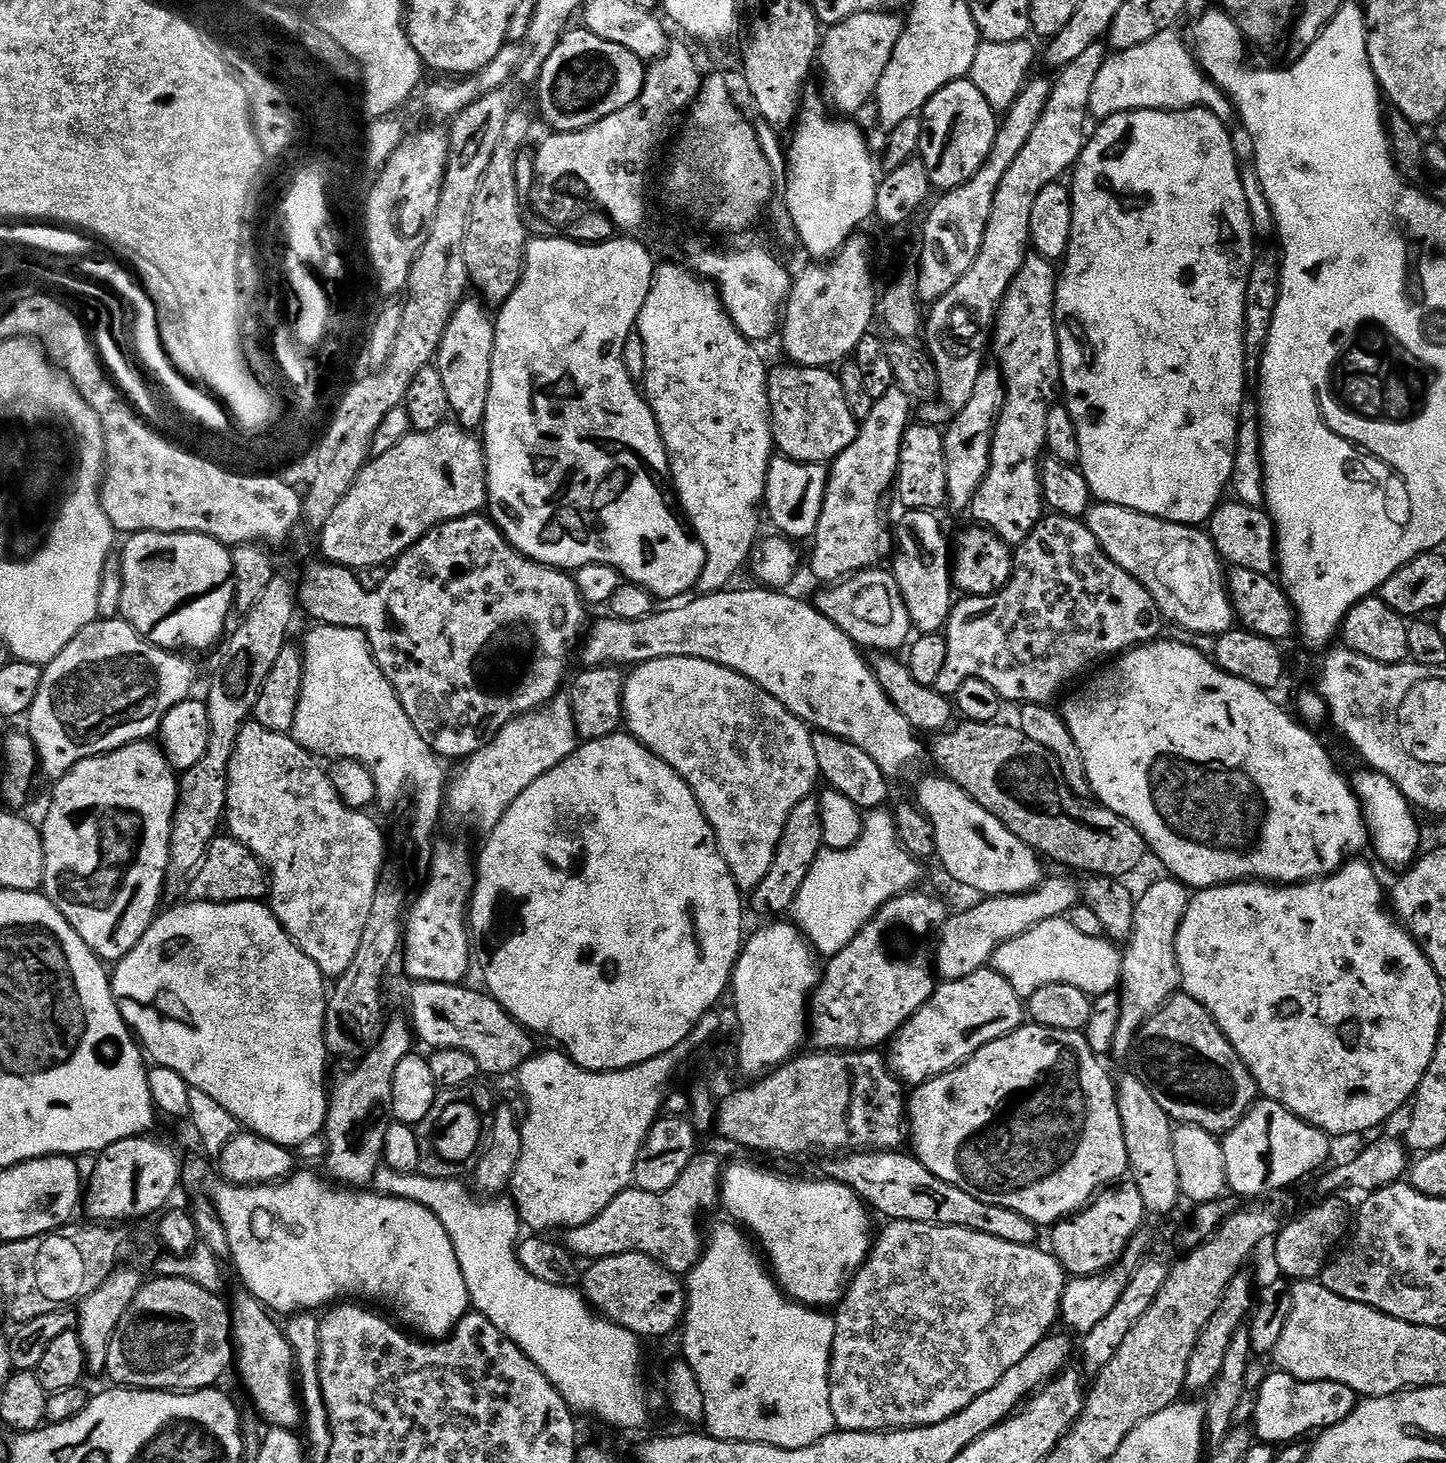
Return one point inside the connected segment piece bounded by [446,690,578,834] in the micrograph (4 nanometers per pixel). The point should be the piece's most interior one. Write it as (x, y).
(532, 744)

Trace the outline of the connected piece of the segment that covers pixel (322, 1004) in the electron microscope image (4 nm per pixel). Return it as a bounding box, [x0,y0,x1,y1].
[110,899,330,1150]

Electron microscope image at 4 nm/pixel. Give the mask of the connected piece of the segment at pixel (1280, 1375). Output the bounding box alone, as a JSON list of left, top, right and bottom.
[1252,1370,1358,1446]

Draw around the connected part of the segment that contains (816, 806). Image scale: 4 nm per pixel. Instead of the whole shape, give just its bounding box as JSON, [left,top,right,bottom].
[750,795,824,918]

